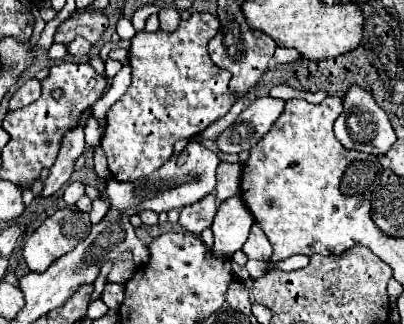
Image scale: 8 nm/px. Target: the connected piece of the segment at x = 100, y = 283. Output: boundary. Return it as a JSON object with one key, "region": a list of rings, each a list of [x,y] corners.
{"region":[[[108,263],[108,265],[100,271],[100,275],[98,275],[96,283],[94,283],[94,293],[92,293],[92,297],[90,297],[90,299],[100,297],[100,293],[104,291],[104,285],[106,285],[106,275],[108,275],[108,271],[110,271],[110,269],[112,269],[112,263]]]}

